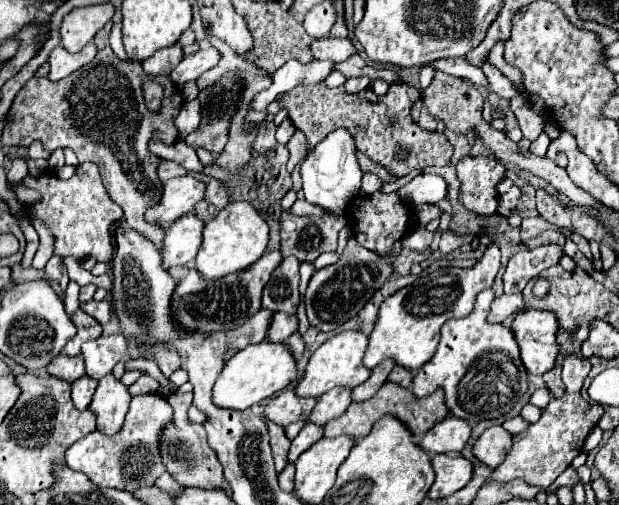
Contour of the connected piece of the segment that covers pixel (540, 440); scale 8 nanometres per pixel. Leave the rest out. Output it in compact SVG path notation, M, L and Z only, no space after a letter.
M565 356L563 360L563 384L567 388L565 396L559 400L551 400L535 424L531 424L521 434L513 436L513 448L503 460L503 464L493 470L491 480L507 482L513 478L523 478L529 484L549 488L555 482L555 478L571 464L571 460L581 452L585 436L593 426L597 426L597 422L603 416L601 404L591 404L581 398L581 386L589 374L589 368L591 368L589 360L579 356Z

